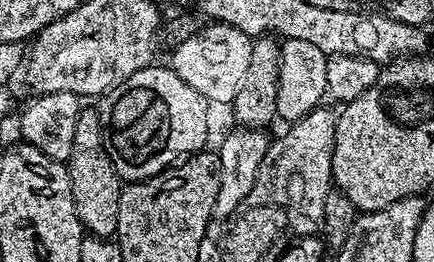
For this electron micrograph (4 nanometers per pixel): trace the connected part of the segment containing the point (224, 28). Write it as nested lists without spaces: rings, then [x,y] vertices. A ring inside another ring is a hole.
[[[209,23],[195,35],[191,35],[191,39],[175,46],[171,67],[177,72],[179,79],[183,79],[183,83],[195,87],[195,91],[199,91],[199,95],[203,95],[206,101],[214,106],[229,107],[239,92],[239,86],[243,84],[252,46],[253,38],[243,31],[230,25]]]

